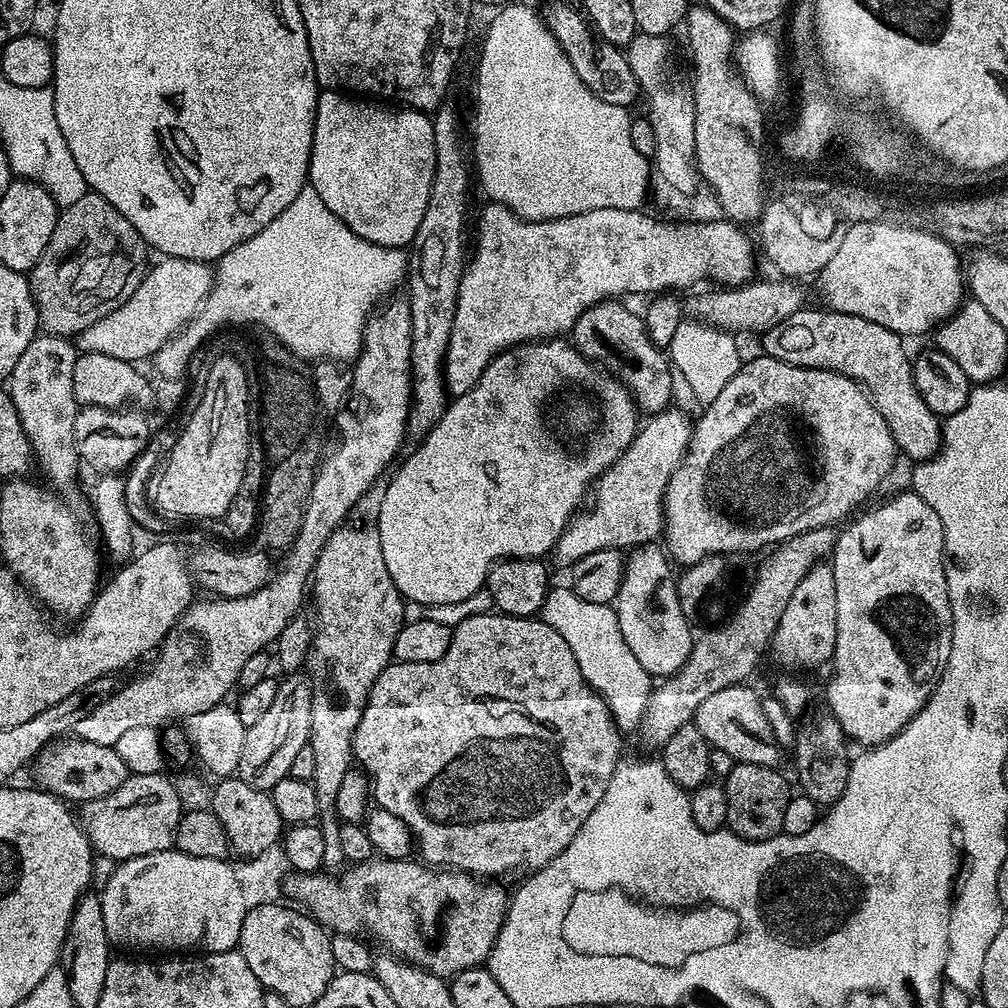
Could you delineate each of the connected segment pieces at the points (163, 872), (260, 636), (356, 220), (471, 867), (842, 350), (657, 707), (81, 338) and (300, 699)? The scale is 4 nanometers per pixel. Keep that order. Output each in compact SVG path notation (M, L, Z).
M169 850L167 852L155 852L154 854L142 854L129 860L119 861L116 868L108 876L104 884L104 892L99 893L102 902L102 922L106 922L106 934L113 945L121 944L124 948L165 948L165 953L180 954L183 948L188 950L203 950L210 952L231 952L240 943L242 934L242 922L244 921L245 907L242 900L241 887L238 886L236 869L228 860L215 860L214 858L198 858L185 852Z
M389 299L383 307L373 311L366 322L364 341L368 346L360 347L355 400L352 400L349 411L341 416L340 442L327 456L327 464L324 464L316 484L315 499L305 504L300 532L281 555L285 556L281 558L280 564L278 560L272 575L268 577L267 584L254 590L254 594L242 598L197 599L189 604L188 609L176 619L174 626L164 635L164 641L151 657L153 660L148 672L138 673L129 684L121 683L112 695L107 696L98 706L94 706L94 710L90 710L90 714L86 714L86 718L82 718L82 722L76 724L74 732L79 739L98 742L98 746L114 746L118 738L122 738L122 734L127 734L129 730L139 728L160 730L173 722L184 722L194 714L202 714L202 710L210 710L227 697L224 695L231 688L237 687L242 666L249 661L250 656L275 645L278 634L282 634L282 629L286 627L286 622L293 620L301 611L300 603L306 600L306 589L312 579L316 555L328 541L331 532L344 521L346 514L350 514L354 502L358 502L358 498L362 498L362 494L366 494L366 490L370 490L370 486L374 486L377 480L389 471L388 463L395 458L400 443L406 440L408 407L412 405L412 367L410 366L412 323L407 299L396 299Z
M339 90L321 91L316 100L316 117L314 118L314 134L312 135L312 153L310 154L310 166L308 167L307 183L318 190L318 198L330 206L330 210L354 234L374 242L378 246L387 248L407 249L412 243L414 234L418 234L418 226L422 222L422 214L426 214L426 202L430 202L430 186L434 182L434 166L436 165L436 151L434 150L434 126L432 116L426 112L417 112L414 108L403 106L389 106L384 102L373 102L368 98L357 98L352 94L345 94Z
M499 610L491 611L473 611L461 624L455 625L452 628L450 650L446 650L438 662L401 660L388 663L370 690L358 730L354 730L352 739L352 754L355 763L368 778L371 799L406 822L414 837L419 859L429 866L470 872L481 878L500 878L496 876L512 872L515 868L535 870L558 858L558 854L570 846L574 834L582 830L586 818L590 818L590 810L602 802L614 778L616 765L622 759L621 730L612 717L608 703L596 689L589 686L570 646L566 646L566 638L562 638L562 634L558 634L558 630L554 630L554 626L545 620L530 616L506 616Z
M819 307L799 308L790 314L790 318L763 333L763 355L794 366L825 368L849 376L871 396L876 409L886 418L896 447L903 455L905 452L912 462L928 460L936 455L940 451L942 420L928 409L926 402L922 402L922 394L918 394L914 386L912 360L904 349L905 341L898 333L886 330L886 326L878 326L878 322Z
M831 527L815 528L791 536L767 553L768 561L757 570L752 589L745 594L744 601L737 606L728 624L720 624L701 636L699 633L692 645L690 658L673 676L663 677L653 687L652 697L638 729L639 735L648 739L650 747L663 749L664 744L674 738L677 730L693 723L698 706L702 706L710 694L718 694L718 690L726 690L726 686L743 684L749 679L747 676L755 670L760 655L771 645L772 635L782 618L782 610L786 610L786 602L790 602L790 594L794 594L798 582L802 582L813 564L831 557L836 538L837 533Z
M186 258L157 259L157 264L147 269L134 294L118 306L118 310L110 310L106 318L98 318L94 326L86 326L74 338L74 343L81 353L106 354L109 358L118 358L129 362L141 362L155 357L156 352L169 336L175 336L197 312L212 287L214 272L203 260L187 260Z
M290 676L279 683L276 689L274 702L269 709L254 722L253 726L245 729L245 741L242 742L242 753L239 764L236 767L237 779L246 782L247 785L254 786L255 789L271 791L271 788L289 775L295 755L299 753L302 746L308 744L310 732L310 706L312 705L311 683L302 676Z

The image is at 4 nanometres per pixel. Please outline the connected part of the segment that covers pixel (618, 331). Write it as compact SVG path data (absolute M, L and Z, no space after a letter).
M609 298L599 300L594 306L587 308L578 318L578 322L574 322L570 333L571 343L579 348L581 354L591 358L597 365L603 366L609 373L614 374L615 378L632 394L641 413L655 414L662 412L673 403L673 369L670 367L667 355L648 337L643 315L639 311L631 312L624 304L627 303L616 298Z

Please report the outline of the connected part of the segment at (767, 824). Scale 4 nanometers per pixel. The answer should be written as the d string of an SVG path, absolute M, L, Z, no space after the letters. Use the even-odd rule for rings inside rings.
M736 764L734 770L723 777L722 787L726 794L727 827L743 840L769 840L784 832L786 806L794 792L788 789L788 780L780 770L757 764Z

